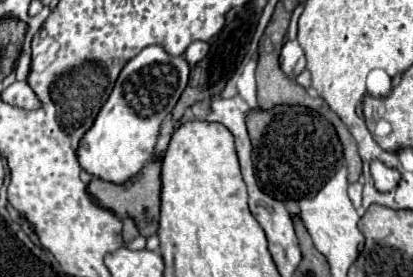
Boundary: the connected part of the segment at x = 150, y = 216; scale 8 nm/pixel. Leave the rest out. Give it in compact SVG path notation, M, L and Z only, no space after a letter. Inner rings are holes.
M150 161L136 177L132 177L124 185L114 185L114 183L106 183L106 181L100 181L100 179L92 179L86 185L86 191L100 207L114 211L114 215L118 215L118 219L132 217L136 221L138 231L144 237L150 237L152 233L156 233L158 209L160 209L160 161Z

